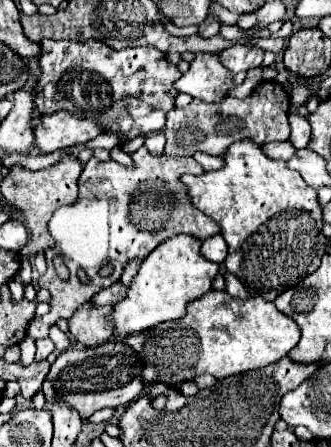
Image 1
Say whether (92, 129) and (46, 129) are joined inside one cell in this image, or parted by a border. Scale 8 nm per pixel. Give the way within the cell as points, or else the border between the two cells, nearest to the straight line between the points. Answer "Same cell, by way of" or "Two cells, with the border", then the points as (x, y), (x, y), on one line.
Same cell, by way of (69, 131)

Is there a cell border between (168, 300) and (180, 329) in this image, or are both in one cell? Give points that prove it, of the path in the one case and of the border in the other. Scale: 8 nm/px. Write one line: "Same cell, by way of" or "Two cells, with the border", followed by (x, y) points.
Two cells, with the border (121, 340), (133, 334), (146, 332), (159, 324), (184, 318), (186, 316), (186, 305), (191, 300), (204, 296), (212, 289)

